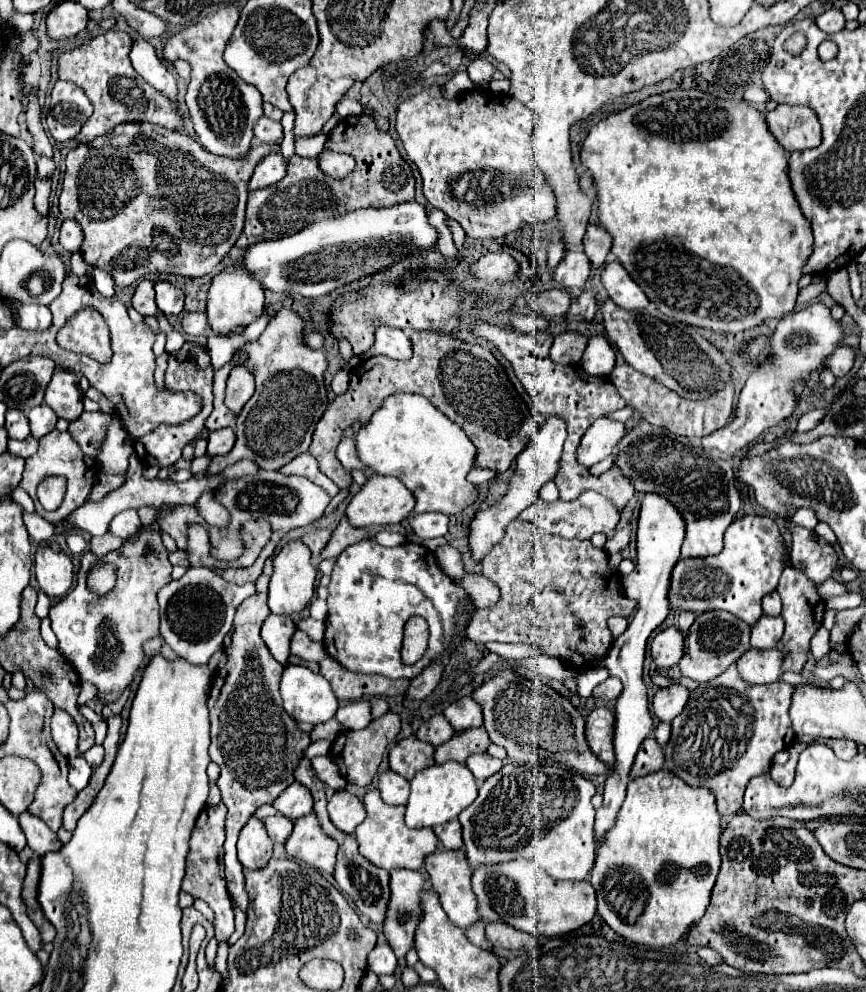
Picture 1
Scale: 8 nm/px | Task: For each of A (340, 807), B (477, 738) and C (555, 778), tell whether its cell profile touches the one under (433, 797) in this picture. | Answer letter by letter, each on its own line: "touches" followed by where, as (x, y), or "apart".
A: apart
B: touches (451, 760)
C: touches (471, 802)

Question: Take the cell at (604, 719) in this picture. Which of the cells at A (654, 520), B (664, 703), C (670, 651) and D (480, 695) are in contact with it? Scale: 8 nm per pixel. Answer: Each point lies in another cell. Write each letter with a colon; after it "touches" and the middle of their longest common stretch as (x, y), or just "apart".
A: touches (612, 739)
B: apart
C: apart
D: touches (590, 749)

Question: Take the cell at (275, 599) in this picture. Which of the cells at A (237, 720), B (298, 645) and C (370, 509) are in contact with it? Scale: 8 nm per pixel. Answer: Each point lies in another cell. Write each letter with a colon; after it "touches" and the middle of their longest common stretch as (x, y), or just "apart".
A: touches (268, 605)
B: apart
C: apart

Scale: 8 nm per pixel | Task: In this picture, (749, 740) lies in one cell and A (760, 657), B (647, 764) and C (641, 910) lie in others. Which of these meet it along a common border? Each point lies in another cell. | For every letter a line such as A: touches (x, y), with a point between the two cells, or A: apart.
A: touches (751, 682)
B: touches (664, 757)
C: touches (698, 786)

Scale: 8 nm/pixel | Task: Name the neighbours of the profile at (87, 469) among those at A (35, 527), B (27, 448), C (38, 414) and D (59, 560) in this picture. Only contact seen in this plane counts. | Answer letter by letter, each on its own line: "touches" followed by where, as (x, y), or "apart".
A: touches (44, 518)
B: touches (36, 451)
C: touches (46, 434)
D: apart

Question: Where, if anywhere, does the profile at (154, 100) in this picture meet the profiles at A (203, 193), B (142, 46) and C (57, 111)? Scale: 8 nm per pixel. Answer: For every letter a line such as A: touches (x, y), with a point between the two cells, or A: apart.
A: touches (133, 121)
B: touches (145, 80)
C: touches (86, 96)

